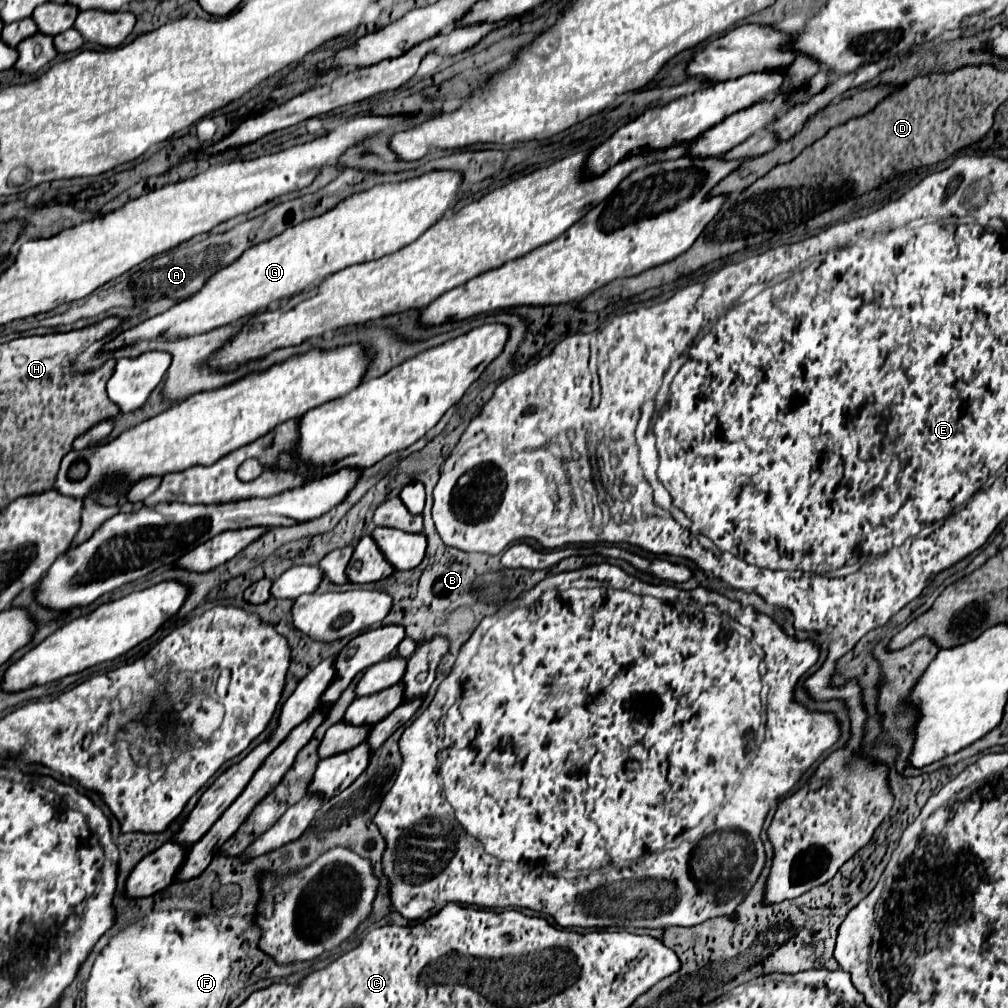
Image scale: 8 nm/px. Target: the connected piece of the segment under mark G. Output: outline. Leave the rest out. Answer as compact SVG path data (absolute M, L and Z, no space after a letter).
M427 172L411 180L379 184L367 192L353 194L323 216L305 220L271 240L251 246L227 268L209 276L201 290L179 300L169 310L121 332L109 340L103 350L119 350L153 338L189 338L211 332L219 326L235 324L243 316L261 314L273 302L291 298L347 266L379 260L411 244L455 206L459 188L461 176L457 172Z

